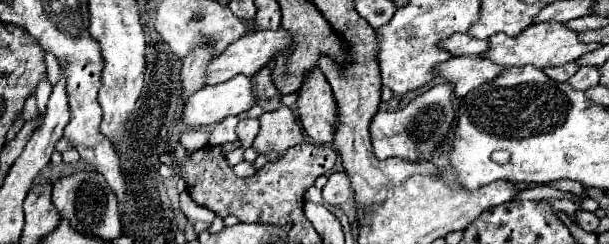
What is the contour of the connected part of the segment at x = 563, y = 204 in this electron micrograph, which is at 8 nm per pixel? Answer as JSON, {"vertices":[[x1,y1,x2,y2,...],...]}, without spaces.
{"vertices":[[549,199,546,201,551,204,554,210,567,212,569,218,575,222,575,210,577,210,577,206,573,202,569,202,567,199]]}

